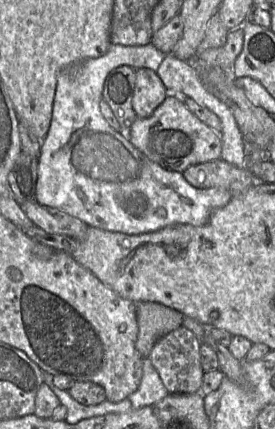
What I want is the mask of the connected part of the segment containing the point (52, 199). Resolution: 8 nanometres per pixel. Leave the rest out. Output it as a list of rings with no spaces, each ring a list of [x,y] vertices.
[[[152,43],[142,46],[111,44],[104,55],[71,65],[61,70],[57,76],[51,123],[46,137],[42,140],[38,156],[35,201],[76,217],[90,227],[128,235],[155,232],[170,225],[206,224],[213,212],[229,203],[232,198],[230,192],[218,187],[193,187],[186,181],[183,173],[166,170],[147,158],[129,141],[127,134],[113,129],[103,117],[100,102],[105,79],[113,69],[123,65],[156,71],[167,89],[167,96],[181,93],[215,113],[221,121],[220,158],[237,167],[246,167],[243,136],[232,111],[207,89],[188,62],[178,59],[173,53],[165,54]]]

